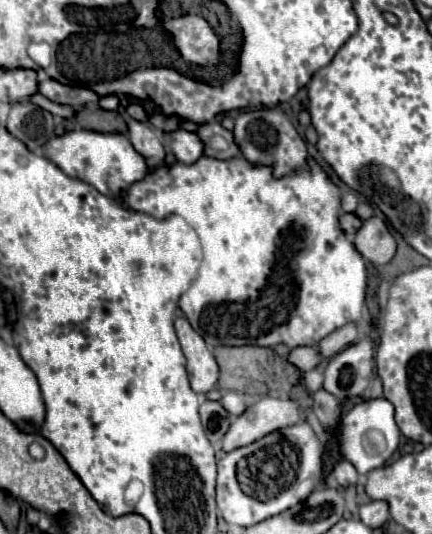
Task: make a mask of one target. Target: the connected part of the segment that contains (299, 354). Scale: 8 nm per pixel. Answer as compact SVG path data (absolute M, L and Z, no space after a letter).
M305 345L305 347L295 347L287 359L293 365L297 365L301 371L311 371L323 361L323 355L319 353L319 349L315 345L311 345L311 347Z

